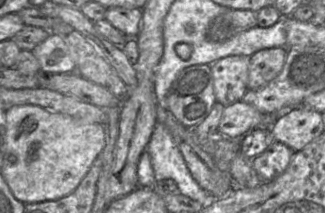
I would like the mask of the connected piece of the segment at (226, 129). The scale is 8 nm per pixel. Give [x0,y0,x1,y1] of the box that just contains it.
[218,100,271,138]

